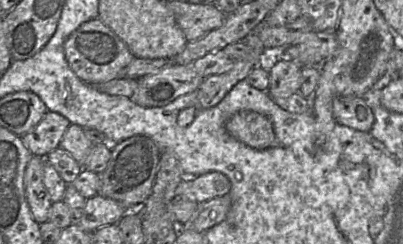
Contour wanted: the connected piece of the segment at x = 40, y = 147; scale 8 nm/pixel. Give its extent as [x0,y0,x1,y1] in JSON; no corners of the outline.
[21,111,71,158]

